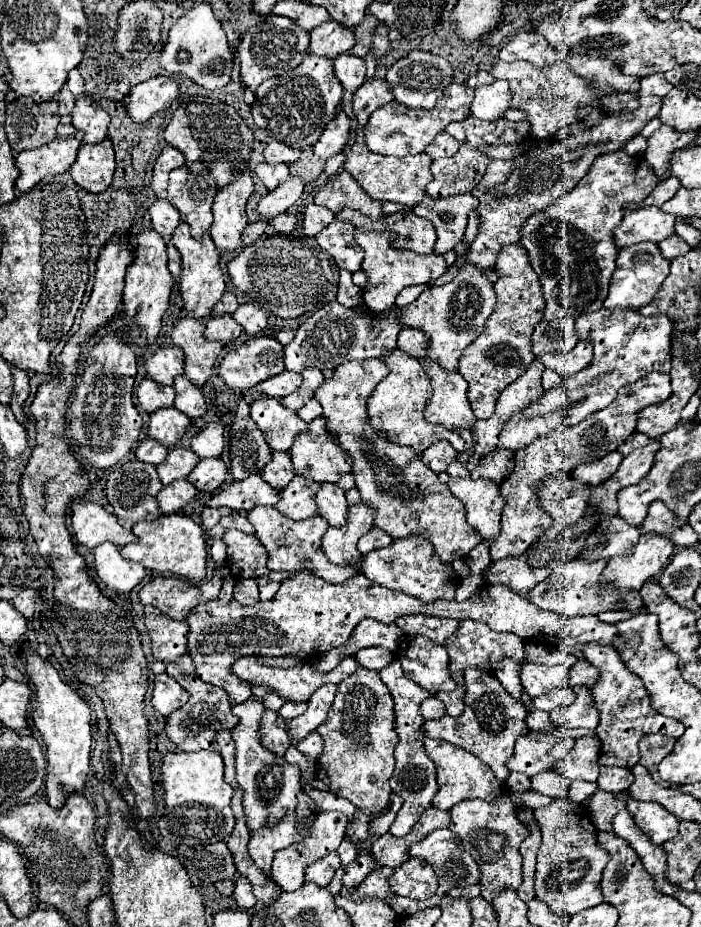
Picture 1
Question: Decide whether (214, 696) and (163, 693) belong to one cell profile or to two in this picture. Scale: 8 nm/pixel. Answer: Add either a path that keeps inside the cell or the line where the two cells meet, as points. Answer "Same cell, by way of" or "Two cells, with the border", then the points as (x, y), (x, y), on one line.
Two cells, with the border (166, 672), (189, 693), (188, 702), (183, 707), (180, 707), (180, 709), (176, 709), (167, 718)

